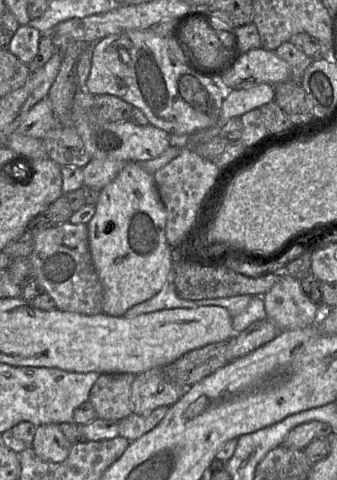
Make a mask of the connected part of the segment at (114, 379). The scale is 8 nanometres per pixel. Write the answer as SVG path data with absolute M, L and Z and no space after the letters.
M103 373L93 384L89 401L97 418L120 421L132 414L131 387L134 374Z

